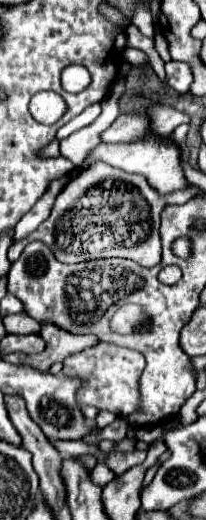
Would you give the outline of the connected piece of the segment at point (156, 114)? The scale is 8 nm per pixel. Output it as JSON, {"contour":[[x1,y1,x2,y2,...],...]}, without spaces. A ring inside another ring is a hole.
{"contour":[[158,105,149,110,149,116,155,133,161,137,169,137,172,131,182,123,190,123,189,115,174,107]]}

